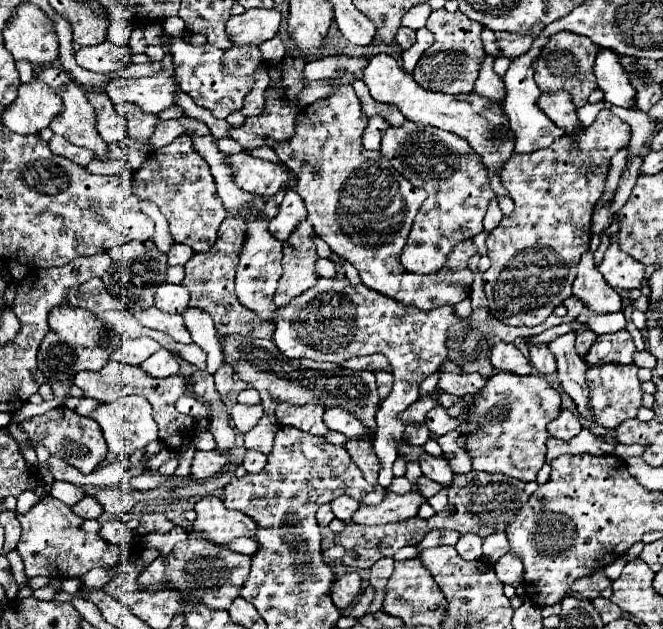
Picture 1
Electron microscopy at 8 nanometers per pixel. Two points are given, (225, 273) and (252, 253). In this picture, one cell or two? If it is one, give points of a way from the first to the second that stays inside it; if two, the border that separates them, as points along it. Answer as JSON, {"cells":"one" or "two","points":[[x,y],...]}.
{"cells":"two","points":[[250,220],[245,245],[240,255],[239,265],[237,266],[235,292],[239,302],[248,309],[254,310],[263,320],[276,318]]}

